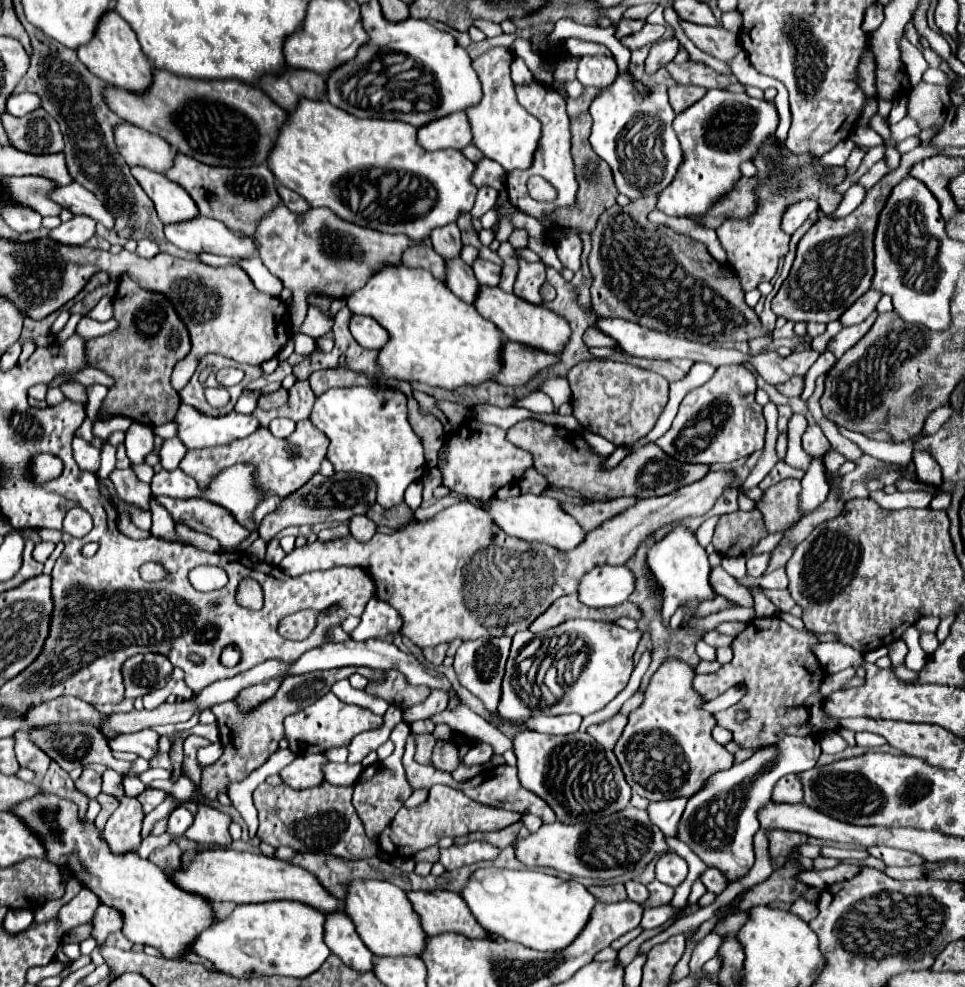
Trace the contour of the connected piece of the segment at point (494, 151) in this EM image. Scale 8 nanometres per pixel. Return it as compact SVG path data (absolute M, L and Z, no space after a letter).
M494 47L472 61L472 67L482 83L482 101L466 109L472 127L472 143L488 159L500 163L506 171L528 169L532 165L536 143L540 141L540 121L528 115L528 111L524 111L524 107L520 107L520 103L516 101L514 83L510 79L512 59L514 59L512 51L504 47Z

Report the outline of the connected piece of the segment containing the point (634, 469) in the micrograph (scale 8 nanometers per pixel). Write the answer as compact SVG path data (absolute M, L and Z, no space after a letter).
M540 421L516 423L514 427L508 429L506 439L512 445L532 453L536 471L542 473L552 487L576 489L582 495L586 495L588 501L608 501L614 497L636 497L636 499L660 497L660 495L668 495L688 483L702 479L710 471L710 467L704 467L704 465L676 463L674 459L668 459L668 455L664 455L664 451L658 451L658 447L654 443L650 443L650 445L634 451L632 455L624 457L620 461L620 465L616 469L612 469L610 473L602 473L600 469L602 469L604 457L594 455L588 449L582 435L578 439L578 433L574 433L574 431L568 431L564 427L546 425Z

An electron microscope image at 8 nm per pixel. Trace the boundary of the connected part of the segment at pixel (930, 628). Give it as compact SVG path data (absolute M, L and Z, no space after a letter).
M928 617L928 619L920 619L916 623L916 629L920 631L920 635L924 635L924 633L936 633L938 631L938 625L940 625L940 619Z

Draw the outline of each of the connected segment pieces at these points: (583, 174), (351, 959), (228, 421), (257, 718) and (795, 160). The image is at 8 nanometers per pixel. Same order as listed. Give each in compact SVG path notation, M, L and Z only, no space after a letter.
M580 113L570 119L570 129L572 129L572 151L570 153L574 159L574 173L576 173L576 181L578 181L576 205L558 207L550 216L560 227L572 227L572 229L578 229L580 233L590 233L596 227L600 213L606 211L608 207L612 207L618 197L618 189L614 185L614 177L612 177L608 163L594 153L594 149L588 141L590 127L592 127L592 119L588 113Z
M342 911L326 913L324 943L330 951L356 971L372 971L372 953L360 943L360 937L354 931L348 915Z
M184 403L180 405L174 423L178 425L178 439L186 449L230 445L234 439L248 437L260 427L260 421L254 415L230 411L220 417L208 417Z
M338 667L338 669L326 669L326 671L310 671L304 675L286 677L280 685L280 691L276 691L276 695L268 703L264 703L264 707L256 707L256 711L252 711L252 715L246 715L246 717L240 715L236 703L232 703L232 701L212 707L212 713L216 715L216 721L220 727L220 741L224 745L224 755L216 763L204 767L202 783L200 783L202 795L212 801L212 799L216 799L216 795L220 791L226 791L228 783L242 781L254 769L264 765L268 761L268 757L278 749L278 743L284 737L284 729L282 729L284 717L308 707L310 703L314 703L316 699L326 695L336 681L348 679L356 671L370 681L384 681L384 677L386 677L384 671L376 671L376 669L368 669L368 667Z
M776 135L768 137L768 141L752 157L754 167L758 169L756 211L746 219L726 219L716 229L720 243L728 253L728 263L734 267L744 291L756 289L762 281L770 281L776 275L778 261L788 253L790 235L780 229L780 223L790 205L812 199L818 205L832 205L832 213L838 207L842 195L834 189L834 185L826 183L826 165L816 165L816 159L818 157L814 157L812 153L788 151L784 145L778 145Z

